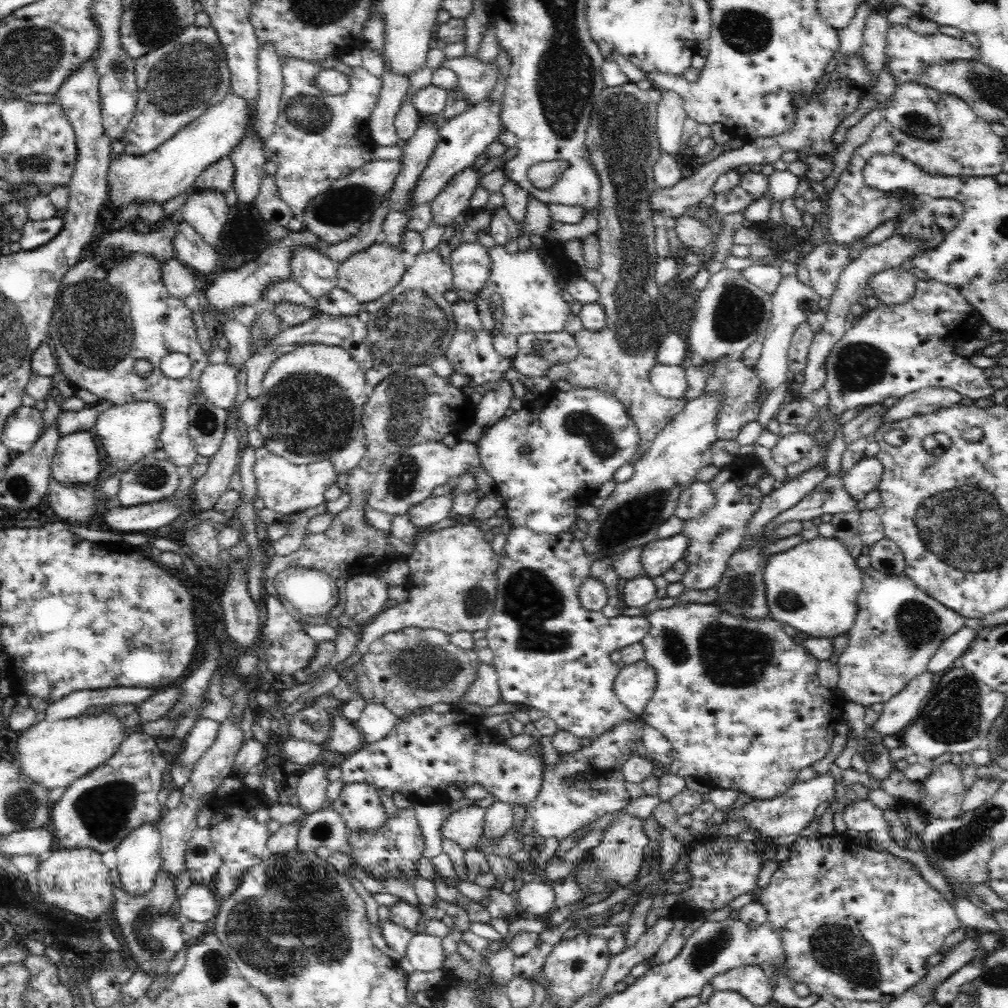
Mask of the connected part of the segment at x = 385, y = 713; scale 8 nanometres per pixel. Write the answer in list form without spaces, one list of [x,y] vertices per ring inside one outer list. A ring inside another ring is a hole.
[[[369,704],[363,708],[356,727],[361,733],[362,746],[377,743],[386,738],[397,725],[398,718],[382,704]]]

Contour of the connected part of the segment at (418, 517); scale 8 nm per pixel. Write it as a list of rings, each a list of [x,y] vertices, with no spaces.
[[[456,478],[449,479],[445,484],[446,494],[439,497],[430,497],[426,500],[422,500],[414,506],[410,506],[406,510],[408,520],[414,524],[416,528],[422,528],[422,526],[432,526],[440,520],[444,520],[446,516],[449,516],[450,506],[452,506],[452,488],[457,485]]]

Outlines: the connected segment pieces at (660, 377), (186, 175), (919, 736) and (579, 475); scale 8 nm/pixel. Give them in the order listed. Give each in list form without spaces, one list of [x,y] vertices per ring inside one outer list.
[[[656,363],[648,372],[650,383],[666,398],[683,398],[686,390],[685,366]]]
[[[234,93],[227,94],[222,102],[219,102],[218,104],[215,104],[214,106],[211,106],[210,108],[206,109],[206,112],[203,112],[198,118],[195,118],[194,120],[190,121],[190,124],[187,124],[182,130],[179,130],[174,134],[174,136],[170,136],[166,142],[162,142],[158,148],[155,148],[152,152],[146,153],[145,155],[126,155],[126,154],[120,154],[117,155],[114,160],[111,160],[111,163],[109,164],[109,170],[107,174],[107,201],[106,204],[109,206],[109,208],[112,211],[120,211],[123,208],[126,208],[129,204],[137,203],[139,206],[144,203],[158,203],[160,205],[164,204],[167,200],[172,200],[173,198],[176,198],[177,196],[180,196],[182,194],[186,194],[186,192],[190,191],[193,186],[195,185],[196,179],[208,168],[211,164],[214,164],[216,160],[220,160],[221,158],[224,158],[224,156],[228,156],[228,154],[231,154],[232,148],[236,146],[241,140],[241,138],[244,138],[244,134],[248,134],[248,125],[246,125],[246,122],[250,120],[250,107],[248,107],[248,103],[246,103],[246,99],[242,99],[240,97],[234,96]]]
[[[950,668],[937,676],[934,691],[918,712],[917,718],[904,730],[900,743],[910,747],[923,760],[934,759],[945,752],[960,755],[972,752],[986,738],[1004,703],[1005,695],[1001,692],[992,690],[964,669]]]
[[[572,388],[568,392],[560,389],[554,389],[544,397],[536,398],[534,402],[526,402],[521,410],[515,411],[511,416],[505,416],[498,424],[494,424],[487,433],[484,433],[477,441],[478,455],[482,469],[486,471],[486,475],[494,481],[494,491],[503,498],[504,508],[507,510],[507,515],[513,520],[514,527],[528,527],[534,532],[543,535],[560,535],[561,532],[570,532],[572,522],[564,522],[564,516],[558,516],[556,510],[560,512],[560,504],[566,498],[580,498],[580,492],[588,492],[588,490],[597,490],[597,488],[612,480],[614,470],[620,468],[624,463],[627,463],[636,452],[638,446],[638,430],[632,423],[626,408],[614,395],[606,393],[604,390],[597,388]]]

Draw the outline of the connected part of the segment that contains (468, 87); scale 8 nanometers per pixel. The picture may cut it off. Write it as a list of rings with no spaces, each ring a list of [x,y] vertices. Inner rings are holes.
[[[476,55],[444,59],[438,67],[456,74],[457,88],[466,99],[466,109],[484,103],[498,79],[498,66],[482,63]]]

